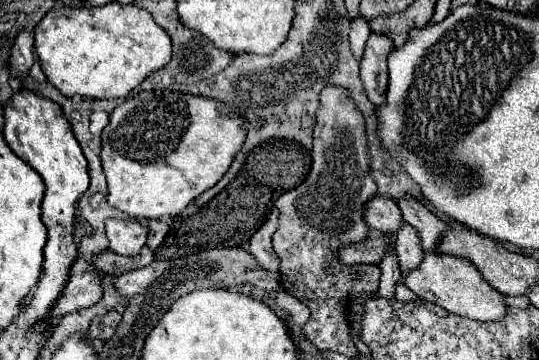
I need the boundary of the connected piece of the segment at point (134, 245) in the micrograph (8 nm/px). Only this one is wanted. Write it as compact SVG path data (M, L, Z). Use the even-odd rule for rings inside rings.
M108 219L106 221L106 237L110 241L110 249L118 255L138 255L146 245L148 225L136 219Z

